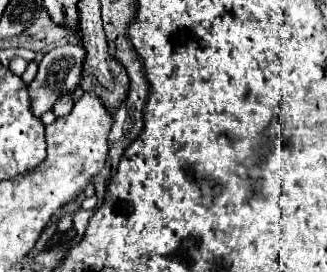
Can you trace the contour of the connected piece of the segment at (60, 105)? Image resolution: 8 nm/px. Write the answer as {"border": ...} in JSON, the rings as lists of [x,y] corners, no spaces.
{"border":[[[63,94],[63,96],[55,102],[53,112],[55,112],[55,116],[65,116],[65,114],[71,112],[71,106],[73,106],[73,94]]]}

